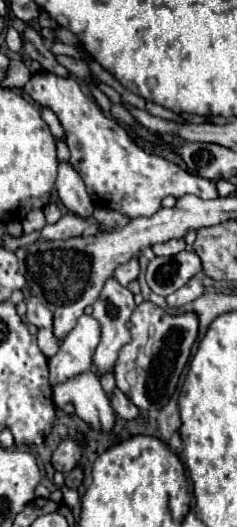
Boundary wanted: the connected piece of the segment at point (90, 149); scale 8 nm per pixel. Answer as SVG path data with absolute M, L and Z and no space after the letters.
M35 73L23 91L41 107L51 109L67 133L67 147L71 151L69 163L81 175L87 193L95 207L113 209L129 219L151 217L161 209L161 201L171 195L175 199L183 195L195 195L199 199L215 199L215 183L187 173L179 165L165 161L159 155L147 153L133 143L123 127L115 119L103 115L99 105L89 99L77 79L57 77L53 73Z

